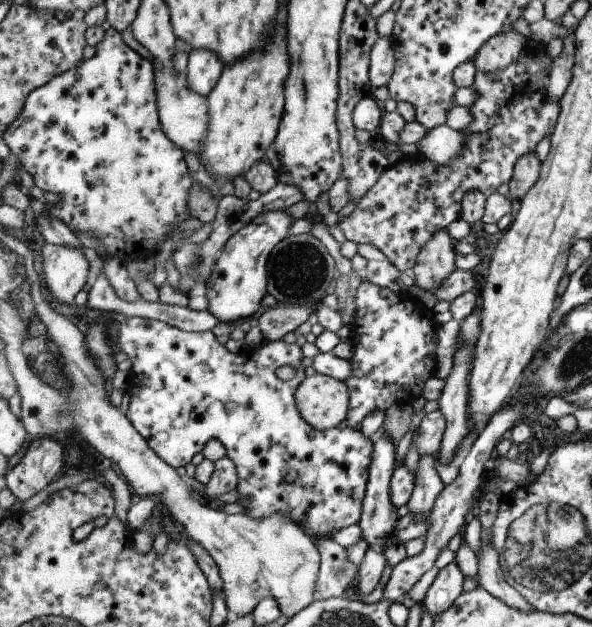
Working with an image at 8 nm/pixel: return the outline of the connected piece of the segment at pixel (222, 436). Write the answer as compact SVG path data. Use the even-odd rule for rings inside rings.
M127 317L125 322L121 323L118 329L118 343L117 347L119 350L125 352L127 354L128 358L130 359L130 362L132 363L131 372L133 373L131 376L129 376L129 388L127 388L127 392L129 392L130 395L130 404L129 409L126 413L127 418L131 420L133 423L133 426L136 426L137 432L140 432L143 435L143 438L147 440L149 443L149 446L153 447L153 450L160 455L162 459L165 459L165 462L169 463L169 466L173 466L173 468L181 468L181 466L187 466L191 460L193 460L193 456L195 454L199 454L199 452L202 452L204 449L204 446L208 444L209 441L212 441L213 439L220 440L227 449L228 456L231 457L237 465L237 472L239 475L239 485L237 486L237 490L239 490L239 494L241 494L241 500L239 500L238 504L241 504L245 510L247 510L247 514L251 516L251 518L271 518L271 514L275 514L275 512L283 512L285 516L291 516L291 520L293 522L297 522L297 526L301 527L301 530L305 532L305 534L309 534L311 538L313 539L313 542L315 542L315 546L319 548L319 544L317 544L317 538L331 538L331 534L335 532L335 530L341 530L341 528L349 528L349 526L353 526L354 524L360 524L362 519L362 513L364 512L364 500L365 495L367 492L367 485L369 484L369 477L370 477L370 468L371 463L373 462L373 450L375 450L375 444L374 438L367 438L363 432L361 432L361 429L357 430L353 427L349 427L348 425L341 429L341 428L332 428L327 429L324 431L320 431L319 429L316 429L315 427L311 426L309 422L301 416L301 410L299 410L299 406L297 406L297 390L299 390L299 386L303 384L303 381L308 377L305 376L305 366L303 366L303 350L301 350L301 346L299 344L293 343L289 344L288 342L285 342L284 339L277 340L275 342L273 341L264 341L262 344L260 344L256 349L252 350L246 350L243 349L243 351L238 353L229 352L227 348L219 340L217 340L217 336L213 334L212 331L184 331L180 328L171 326L169 323L161 322L160 320L153 320L143 317ZM281 366L291 366L291 368L294 368L296 371L296 375L290 380L290 381L283 381L279 379L279 376L277 376L277 370L281 368Z

